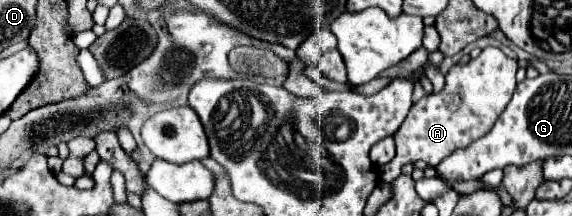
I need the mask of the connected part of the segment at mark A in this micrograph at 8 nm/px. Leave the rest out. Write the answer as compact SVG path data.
M497 46L483 48L481 54L467 64L455 64L445 76L445 88L413 104L407 120L393 134L397 154L389 164L379 168L381 180L393 182L401 174L401 166L415 160L437 166L453 150L467 148L473 140L485 136L515 92L517 68L517 60L505 56Z

